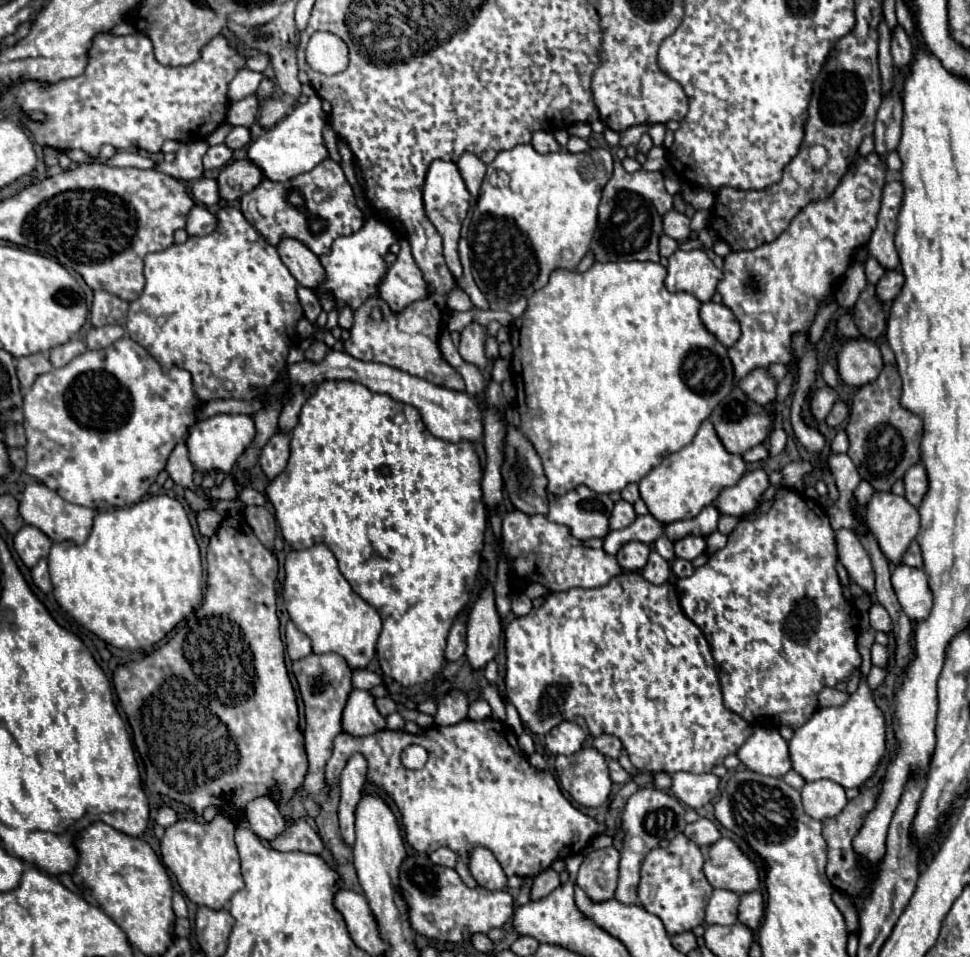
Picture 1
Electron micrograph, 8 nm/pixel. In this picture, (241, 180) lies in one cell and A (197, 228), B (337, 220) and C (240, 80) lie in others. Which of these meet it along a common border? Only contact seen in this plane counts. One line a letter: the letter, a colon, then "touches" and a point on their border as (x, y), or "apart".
A: apart
B: touches (251, 189)
C: apart

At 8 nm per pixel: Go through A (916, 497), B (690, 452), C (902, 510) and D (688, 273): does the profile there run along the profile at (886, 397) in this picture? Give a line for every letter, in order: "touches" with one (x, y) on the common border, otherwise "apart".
A: touches (909, 469)
B: apart
C: touches (882, 492)
D: apart

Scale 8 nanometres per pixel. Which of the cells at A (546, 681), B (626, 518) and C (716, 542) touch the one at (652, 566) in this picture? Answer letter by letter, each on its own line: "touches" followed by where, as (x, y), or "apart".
A: touches (650, 581)
B: apart
C: apart

